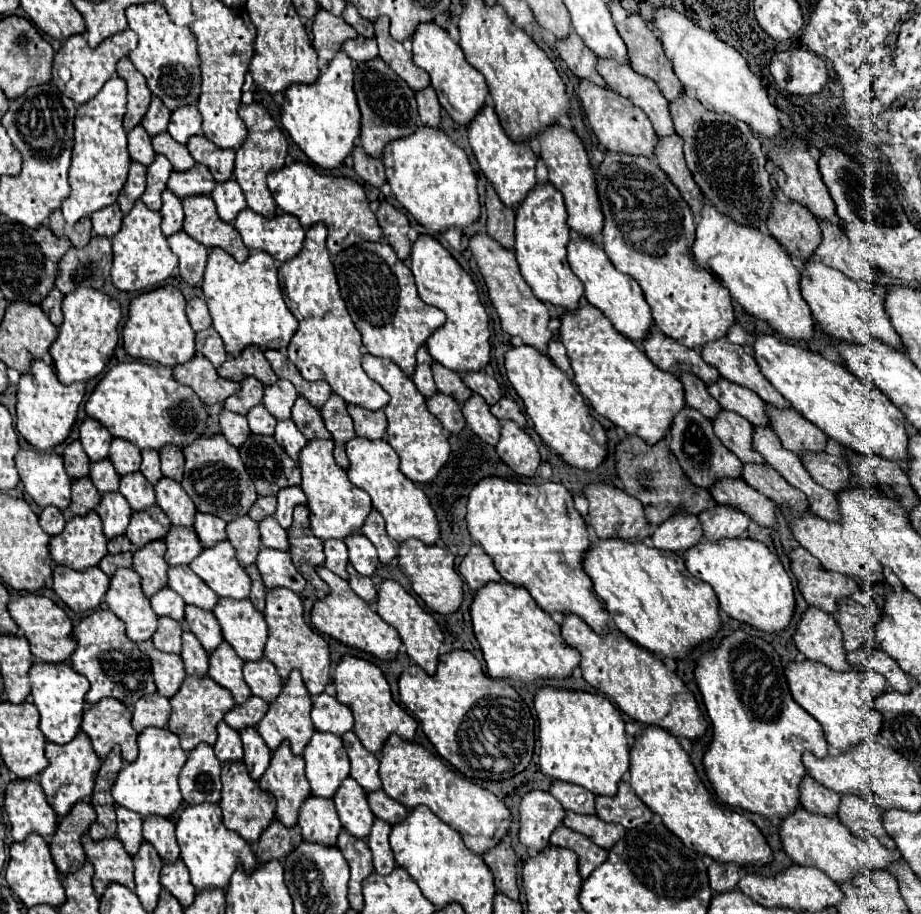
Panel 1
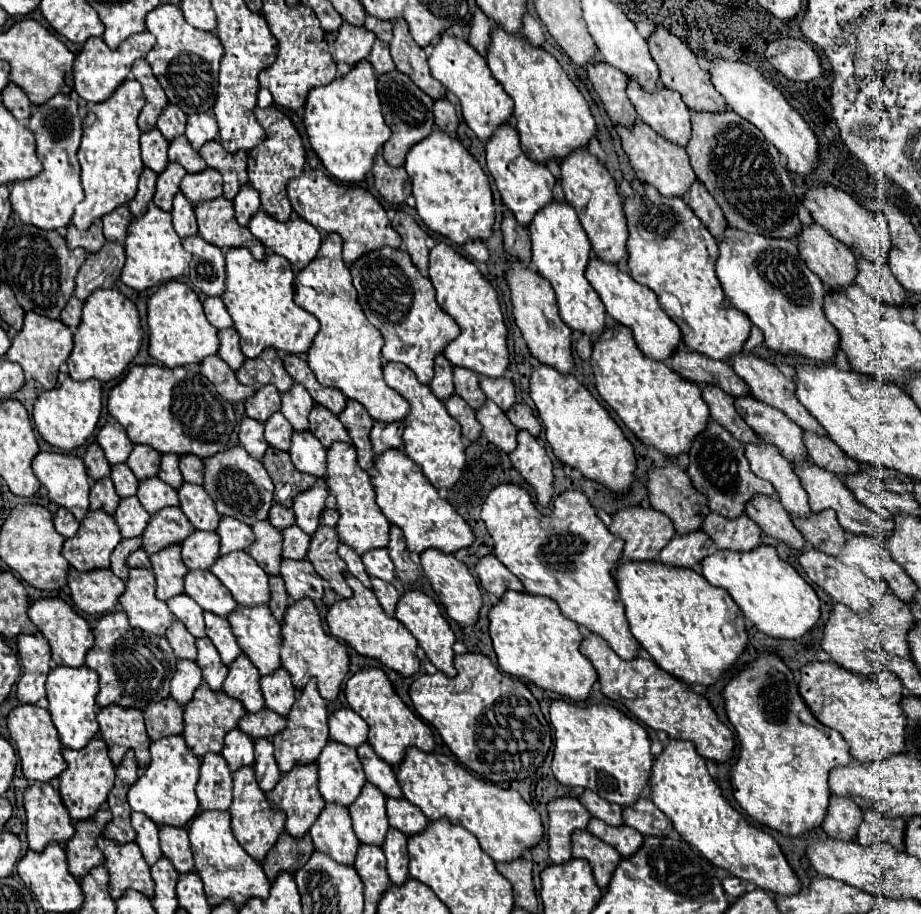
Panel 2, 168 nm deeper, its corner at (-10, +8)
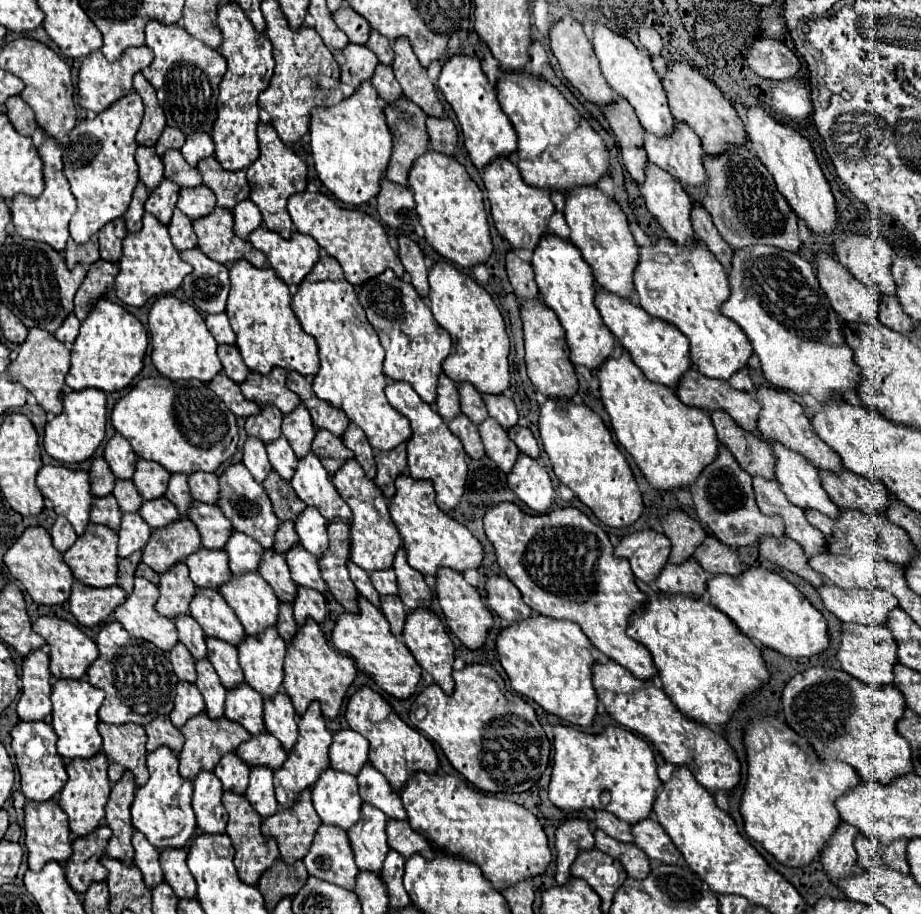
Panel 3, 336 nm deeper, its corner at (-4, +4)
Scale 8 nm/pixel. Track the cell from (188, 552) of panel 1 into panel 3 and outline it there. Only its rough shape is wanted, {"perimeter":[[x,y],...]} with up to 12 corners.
{"perimeter":[[199,548],[185,564],[197,588],[231,580],[225,550]]}

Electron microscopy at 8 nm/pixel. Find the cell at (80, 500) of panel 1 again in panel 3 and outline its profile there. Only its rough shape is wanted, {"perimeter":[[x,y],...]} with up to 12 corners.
{"perimeter":[[113,496],[95,498],[91,522],[119,530],[123,512]]}

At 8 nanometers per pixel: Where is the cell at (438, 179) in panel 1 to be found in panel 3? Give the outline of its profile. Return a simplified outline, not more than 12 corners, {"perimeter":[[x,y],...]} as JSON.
{"perimeter":[[451,156],[409,172],[425,238],[461,268],[493,252],[483,192]]}

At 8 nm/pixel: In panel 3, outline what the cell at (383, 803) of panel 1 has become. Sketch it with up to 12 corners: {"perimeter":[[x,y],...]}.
{"perimeter":[[389,820],[387,836],[395,852],[435,858],[431,844],[407,820]]}

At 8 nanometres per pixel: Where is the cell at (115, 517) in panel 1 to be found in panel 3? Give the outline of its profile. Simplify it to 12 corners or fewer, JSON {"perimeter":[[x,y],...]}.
{"perimeter":[[123,514],[119,556],[145,548],[151,528],[139,514]]}

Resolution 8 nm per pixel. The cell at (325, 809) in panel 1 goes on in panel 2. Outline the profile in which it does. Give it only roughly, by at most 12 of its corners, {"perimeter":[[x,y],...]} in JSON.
{"perimeter":[[325,806],[313,846],[353,864],[359,840],[345,806]]}

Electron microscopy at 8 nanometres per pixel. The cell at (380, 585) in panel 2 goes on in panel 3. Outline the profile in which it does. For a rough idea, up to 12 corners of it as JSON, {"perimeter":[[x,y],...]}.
{"perimeter":[[381,596],[381,612],[399,636],[407,610],[399,596]]}

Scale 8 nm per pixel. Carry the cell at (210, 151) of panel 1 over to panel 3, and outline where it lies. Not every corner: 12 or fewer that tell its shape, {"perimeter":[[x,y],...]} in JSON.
{"perimeter":[[213,156],[197,170],[217,196],[219,208],[233,210],[249,198],[249,184],[223,170]]}

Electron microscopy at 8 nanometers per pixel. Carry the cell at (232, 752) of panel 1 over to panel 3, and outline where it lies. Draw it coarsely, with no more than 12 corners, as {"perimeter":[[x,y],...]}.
{"perimeter":[[235,754],[215,768],[225,792],[245,794],[251,768]]}

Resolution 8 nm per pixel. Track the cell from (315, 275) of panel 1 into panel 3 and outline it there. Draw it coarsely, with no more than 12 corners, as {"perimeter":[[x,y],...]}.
{"perimeter":[[339,262],[293,296],[319,346],[317,398],[375,450],[411,438],[385,398],[385,350]]}

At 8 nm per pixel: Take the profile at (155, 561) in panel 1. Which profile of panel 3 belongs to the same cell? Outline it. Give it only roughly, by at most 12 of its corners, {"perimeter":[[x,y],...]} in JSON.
{"perimeter":[[187,566],[159,578],[157,612],[175,620],[189,614],[197,586]]}

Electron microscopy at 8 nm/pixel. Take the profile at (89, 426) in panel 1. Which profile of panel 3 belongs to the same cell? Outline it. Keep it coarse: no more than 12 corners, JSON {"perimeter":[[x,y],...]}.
{"perimeter":[[115,434],[105,446],[113,474],[131,480],[137,454]]}

